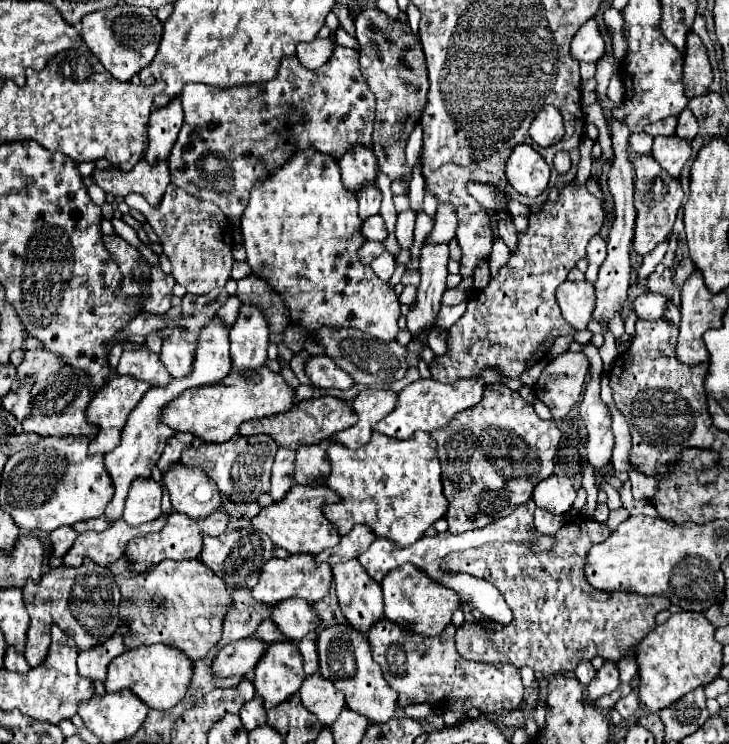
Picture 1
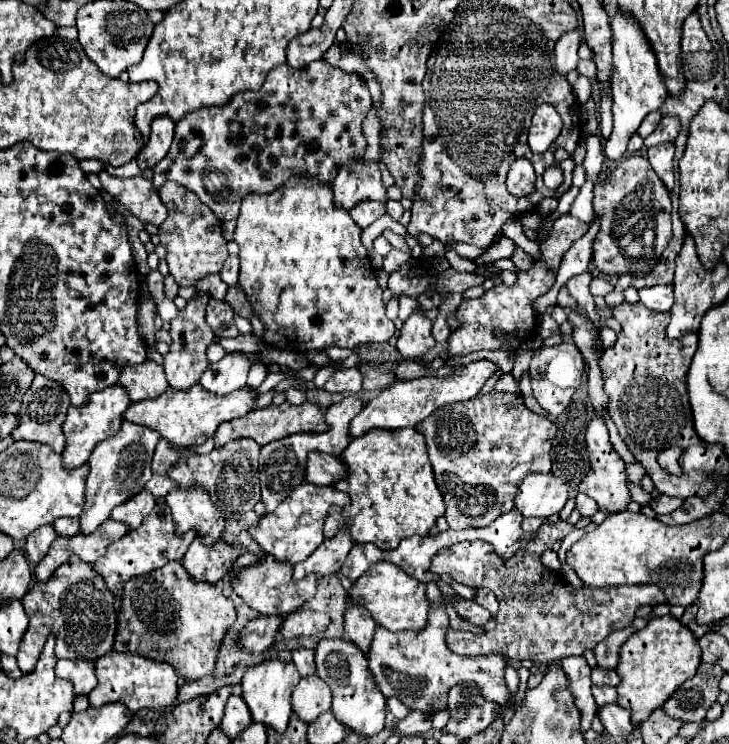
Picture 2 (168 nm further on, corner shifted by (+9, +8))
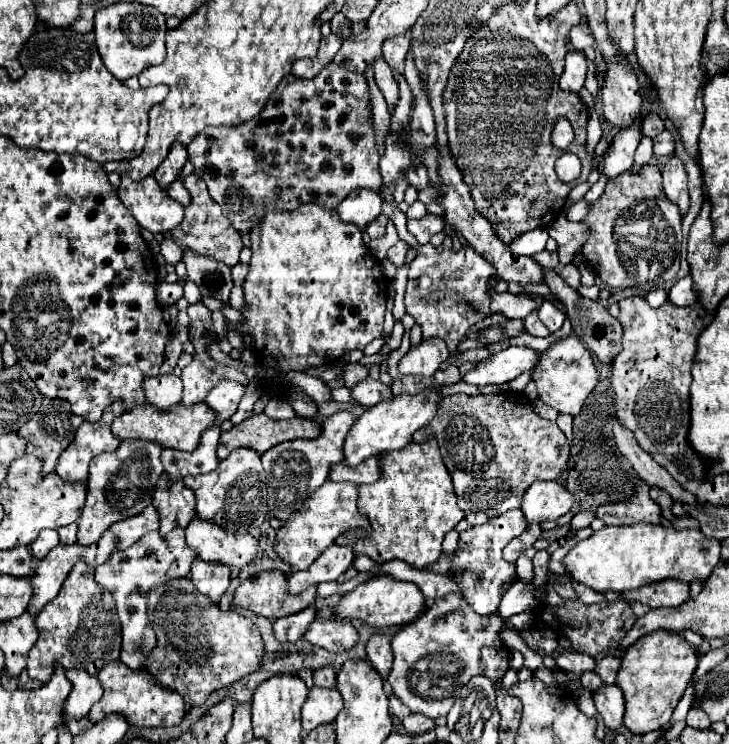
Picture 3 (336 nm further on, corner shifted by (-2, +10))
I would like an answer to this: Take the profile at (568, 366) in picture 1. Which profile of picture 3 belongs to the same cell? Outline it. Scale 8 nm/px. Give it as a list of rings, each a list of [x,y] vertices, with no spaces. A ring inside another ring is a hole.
[[[570,335],[566,339],[560,339],[542,353],[540,365],[532,369],[532,379],[536,381],[538,395],[546,405],[554,407],[560,413],[576,415],[582,409],[586,397],[596,387],[598,373],[592,361],[592,353],[584,347],[584,343],[578,337]]]

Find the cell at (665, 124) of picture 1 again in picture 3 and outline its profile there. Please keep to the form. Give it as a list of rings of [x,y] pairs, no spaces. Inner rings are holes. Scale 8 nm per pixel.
[[[648,113],[646,121],[644,121],[644,127],[642,127],[642,133],[644,133],[646,137],[652,137],[652,139],[654,139],[654,137],[660,135],[664,129],[666,129],[666,127],[664,127],[662,117],[660,117],[658,113]]]

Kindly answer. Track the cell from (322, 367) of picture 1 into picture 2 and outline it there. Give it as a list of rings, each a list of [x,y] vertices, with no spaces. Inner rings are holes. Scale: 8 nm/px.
[[[343,369],[337,375],[333,375],[325,389],[329,393],[359,393],[363,389],[363,379],[359,369]]]

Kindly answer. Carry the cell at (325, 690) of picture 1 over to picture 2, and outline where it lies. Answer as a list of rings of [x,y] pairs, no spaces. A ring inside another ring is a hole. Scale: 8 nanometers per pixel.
[[[317,675],[305,677],[293,691],[293,711],[303,723],[311,723],[331,709],[331,691]]]

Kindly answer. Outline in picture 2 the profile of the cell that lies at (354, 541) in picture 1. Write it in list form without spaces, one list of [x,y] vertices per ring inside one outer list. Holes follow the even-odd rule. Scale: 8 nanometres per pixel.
[[[339,531],[333,539],[325,539],[309,559],[293,567],[293,579],[299,581],[305,575],[313,573],[317,577],[327,577],[327,575],[337,575],[347,553],[351,551],[353,541],[349,539],[347,531]]]

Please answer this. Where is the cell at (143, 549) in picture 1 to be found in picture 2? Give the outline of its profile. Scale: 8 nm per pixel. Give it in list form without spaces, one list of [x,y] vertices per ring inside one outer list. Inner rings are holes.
[[[157,503],[155,509],[149,513],[149,517],[145,519],[145,523],[137,531],[127,533],[123,539],[111,543],[107,547],[107,553],[101,559],[97,559],[97,563],[93,563],[93,569],[105,579],[105,587],[115,595],[115,599],[121,601],[125,581],[137,575],[147,575],[149,571],[155,571],[169,561],[181,561],[195,537],[197,537],[195,531],[189,531],[183,537],[177,537],[173,519],[169,515],[169,507],[165,503]]]

